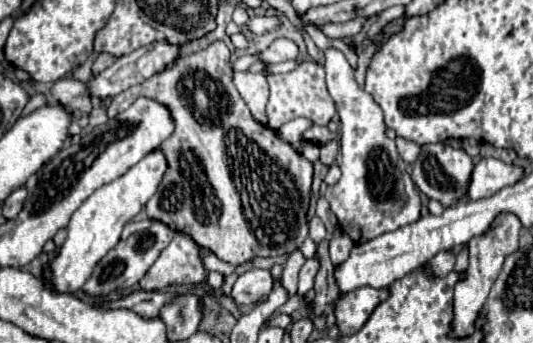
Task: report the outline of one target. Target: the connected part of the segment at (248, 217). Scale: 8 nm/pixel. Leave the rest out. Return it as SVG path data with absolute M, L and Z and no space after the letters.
M215 41L209 47L183 57L173 69L153 75L145 83L119 93L111 99L107 113L109 117L115 117L139 97L153 99L169 109L175 131L157 147L167 159L167 171L157 193L147 201L145 211L149 219L161 221L173 231L187 233L197 245L213 251L221 261L241 265L257 255L275 257L293 253L301 247L309 229L307 209L313 165L287 141L279 139L277 131L251 117L251 111L235 89L231 75L229 49L223 41Z

